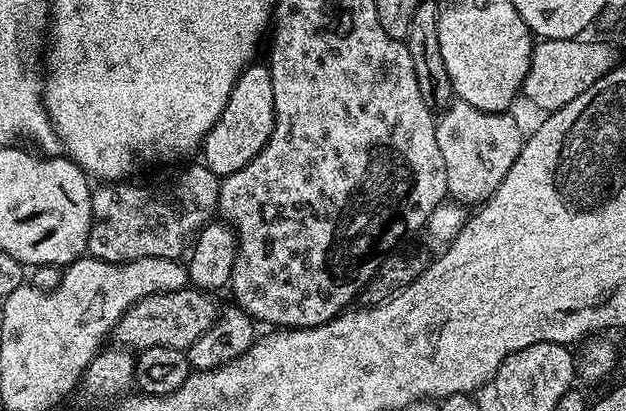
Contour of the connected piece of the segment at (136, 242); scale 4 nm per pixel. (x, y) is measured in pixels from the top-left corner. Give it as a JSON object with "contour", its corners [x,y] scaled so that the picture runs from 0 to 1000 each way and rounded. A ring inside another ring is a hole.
{"contour":[[[326,404],[302,409],[284,438],[264,448],[259,457],[230,457],[212,443],[174,443],[147,470],[145,521],[149,547],[142,562],[141,620],[150,633],[173,642],[201,642],[225,628],[267,628],[280,633],[297,620],[305,586],[315,567],[342,533],[353,438]]]}

